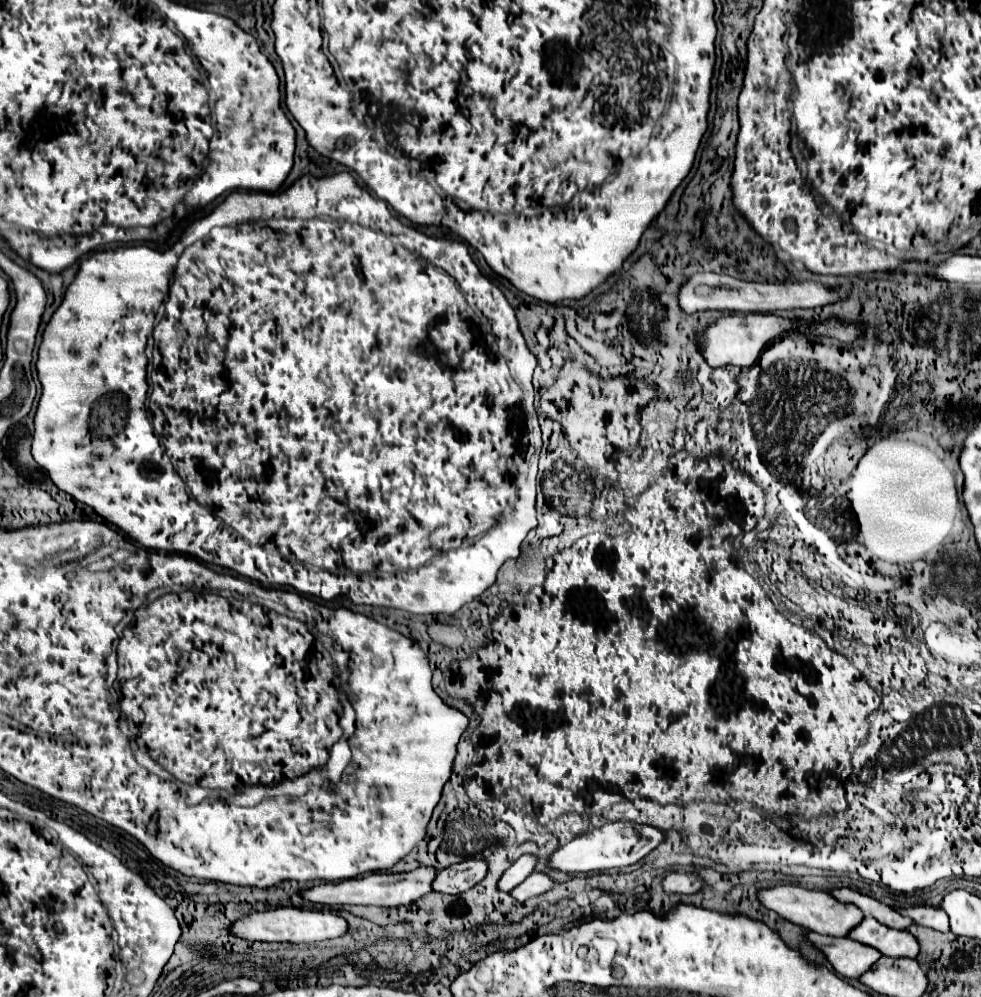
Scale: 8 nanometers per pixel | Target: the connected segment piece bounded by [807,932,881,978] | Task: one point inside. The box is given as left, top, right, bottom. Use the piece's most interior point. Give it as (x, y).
(850, 960)

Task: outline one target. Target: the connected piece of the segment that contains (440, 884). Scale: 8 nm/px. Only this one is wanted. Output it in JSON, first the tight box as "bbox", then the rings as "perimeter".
{"bbox":[431,860,487,894],"perimeter":[[[463,860],[439,870],[439,876],[435,876],[435,884],[431,888],[443,894],[461,894],[479,884],[485,878],[485,872],[487,864],[483,860]]]}

